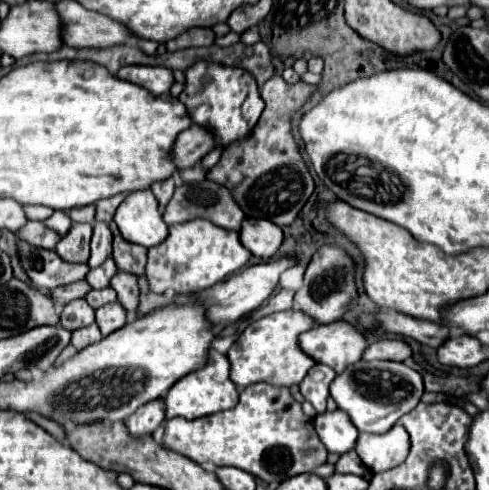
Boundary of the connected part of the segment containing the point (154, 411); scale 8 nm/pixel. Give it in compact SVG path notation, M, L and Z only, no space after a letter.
M156 399L156 401L148 401L140 409L136 409L136 413L132 413L126 419L126 425L128 425L130 433L138 437L144 433L152 433L162 421L164 421L164 399Z

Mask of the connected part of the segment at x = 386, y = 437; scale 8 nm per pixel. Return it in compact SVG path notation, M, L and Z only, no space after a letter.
M396 423L384 435L360 433L356 441L356 453L372 473L398 467L408 457L408 451L410 451L410 437L402 427L402 423Z

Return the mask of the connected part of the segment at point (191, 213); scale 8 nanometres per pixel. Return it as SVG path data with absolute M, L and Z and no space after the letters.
M200 181L200 183L182 183L176 187L174 191L174 197L170 199L166 211L164 211L164 221L168 225L174 225L174 223L184 223L184 221L190 221L190 219L196 219L196 217L202 217L202 219L208 219L212 221L214 225L220 225L224 229L234 229L238 231L240 229L240 223L244 221L244 211L236 205L236 201L232 199L230 191L214 181Z

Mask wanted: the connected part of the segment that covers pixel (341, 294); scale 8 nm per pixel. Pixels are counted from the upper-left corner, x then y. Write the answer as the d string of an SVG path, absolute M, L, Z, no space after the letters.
M322 245L306 267L304 283L294 295L294 309L308 313L316 319L316 323L332 323L336 319L342 319L342 315L356 305L356 299L358 291L352 257L336 245Z

